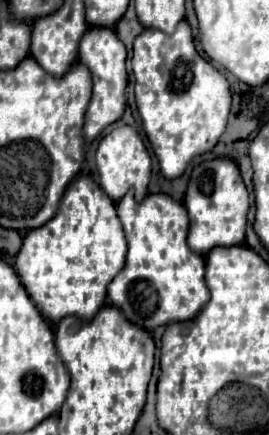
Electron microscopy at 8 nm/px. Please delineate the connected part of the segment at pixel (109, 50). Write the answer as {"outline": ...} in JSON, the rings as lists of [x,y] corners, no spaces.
{"outline":[[[92,26],[88,28],[88,32],[82,36],[80,40],[80,56],[78,60],[82,64],[86,64],[92,72],[92,80],[94,80],[94,90],[92,90],[92,100],[86,112],[86,124],[84,124],[84,136],[86,136],[86,144],[90,144],[108,124],[116,122],[126,106],[126,96],[124,96],[124,88],[126,88],[126,46],[122,44],[122,40],[118,38],[118,34],[114,32],[114,28],[102,28],[102,26]]]}

